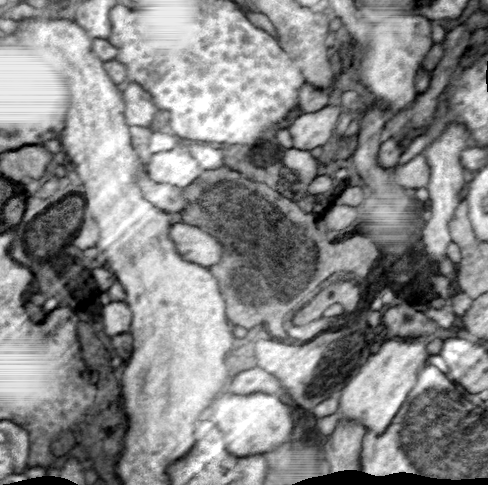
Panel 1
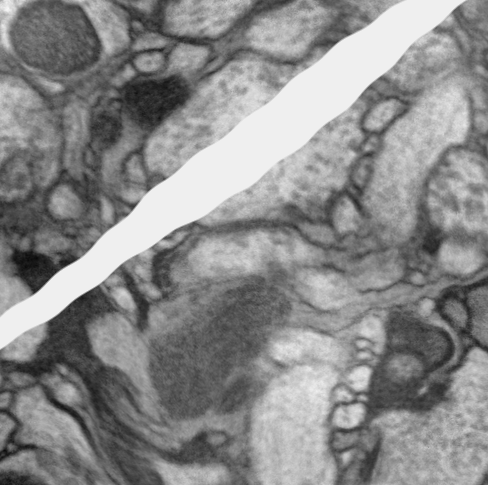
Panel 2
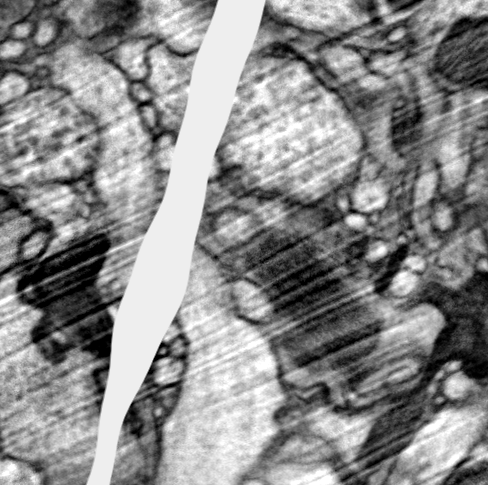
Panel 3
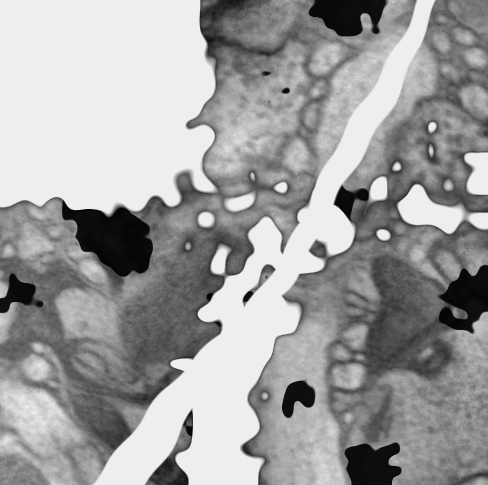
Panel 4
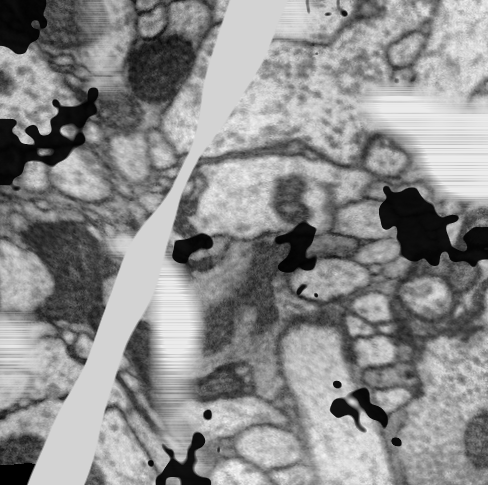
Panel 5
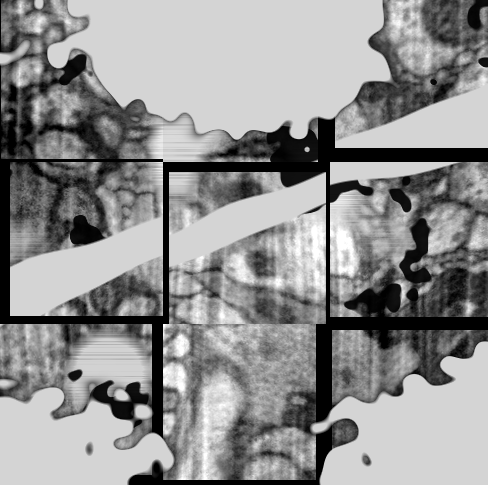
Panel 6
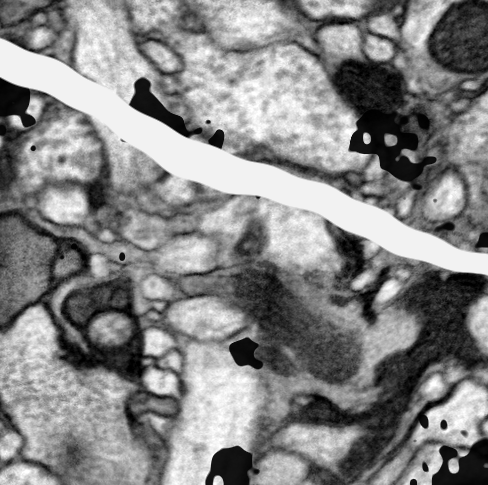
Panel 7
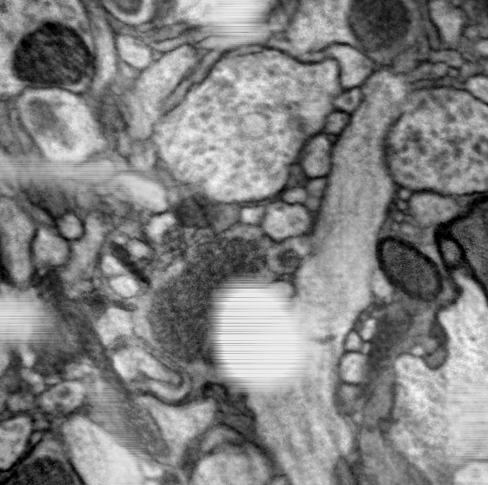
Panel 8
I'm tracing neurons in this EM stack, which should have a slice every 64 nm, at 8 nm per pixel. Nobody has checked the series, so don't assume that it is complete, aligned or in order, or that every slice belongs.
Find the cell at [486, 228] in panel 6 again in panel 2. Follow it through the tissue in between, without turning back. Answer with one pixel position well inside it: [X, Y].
[45, 170]

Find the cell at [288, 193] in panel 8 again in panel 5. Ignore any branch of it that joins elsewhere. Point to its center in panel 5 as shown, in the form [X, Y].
[378, 191]

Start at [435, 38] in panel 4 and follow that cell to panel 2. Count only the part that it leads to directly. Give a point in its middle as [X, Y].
[478, 99]

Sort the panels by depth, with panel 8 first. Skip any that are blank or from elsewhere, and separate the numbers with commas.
8, 1, 3, 4, 2, 7, 5, 6

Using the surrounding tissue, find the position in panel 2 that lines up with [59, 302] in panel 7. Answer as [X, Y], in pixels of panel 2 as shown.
[457, 344]

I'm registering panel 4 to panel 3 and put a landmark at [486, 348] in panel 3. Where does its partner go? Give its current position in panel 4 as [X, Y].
[10, 331]

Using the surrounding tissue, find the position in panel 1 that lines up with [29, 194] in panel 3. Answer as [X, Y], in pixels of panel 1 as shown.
[0, 158]

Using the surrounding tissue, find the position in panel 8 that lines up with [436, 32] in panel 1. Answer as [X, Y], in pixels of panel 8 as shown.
[15, 107]

